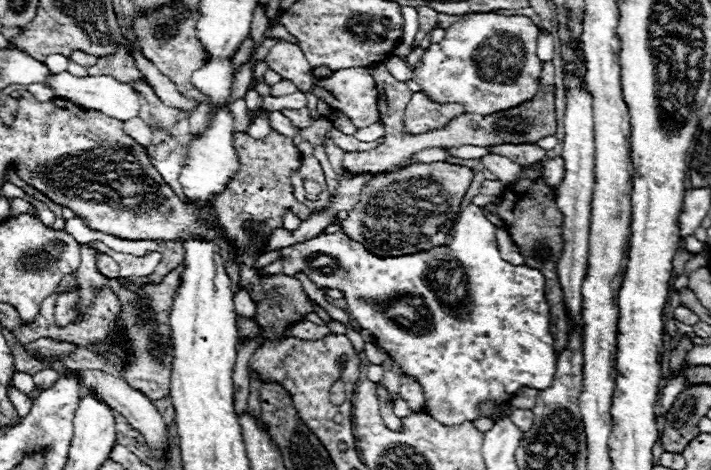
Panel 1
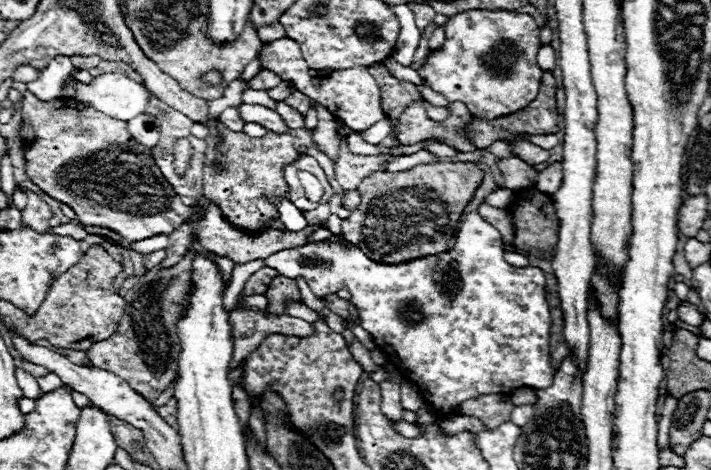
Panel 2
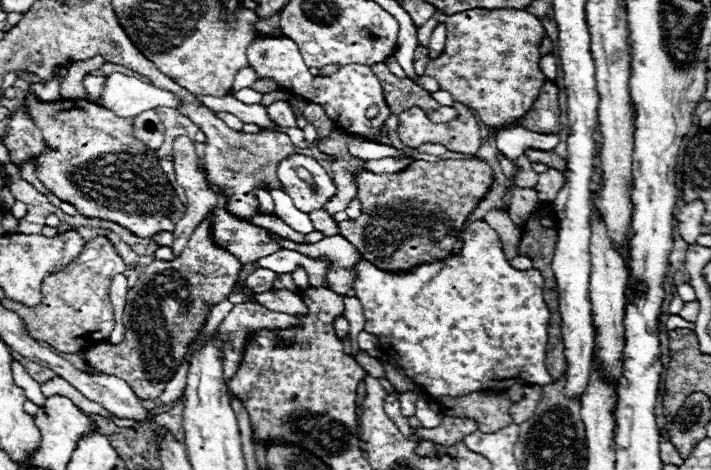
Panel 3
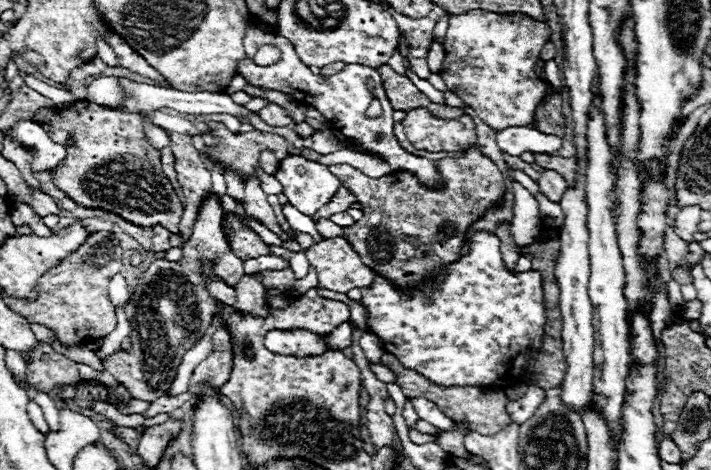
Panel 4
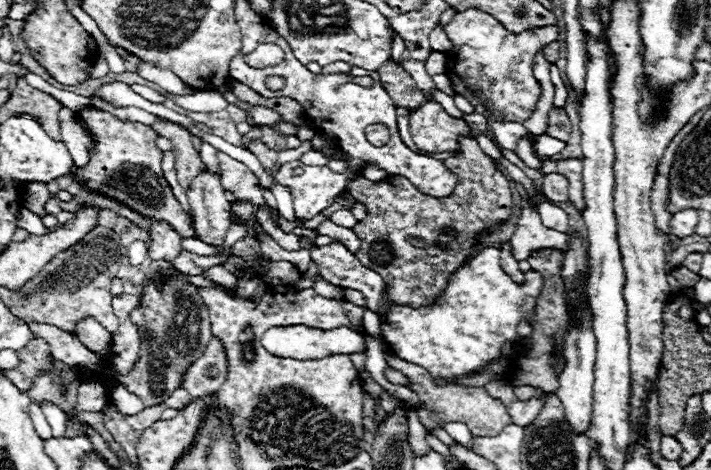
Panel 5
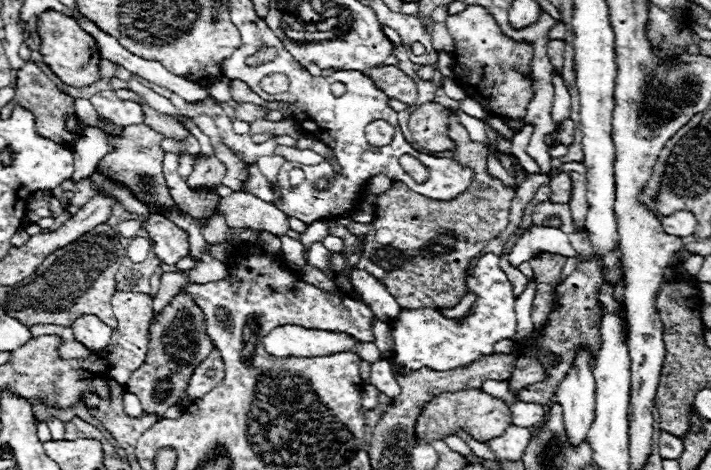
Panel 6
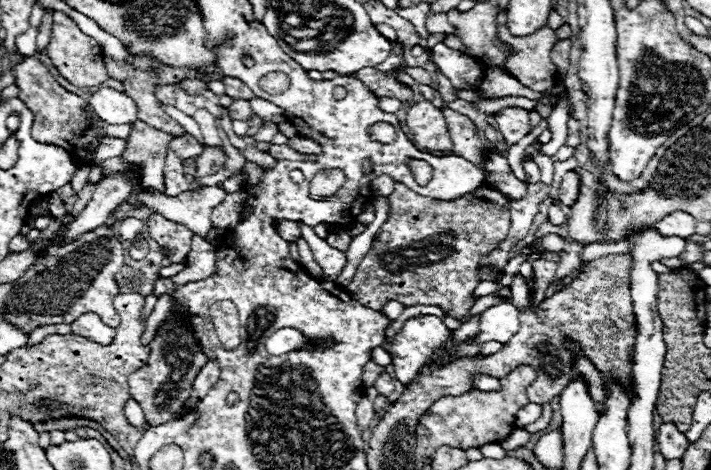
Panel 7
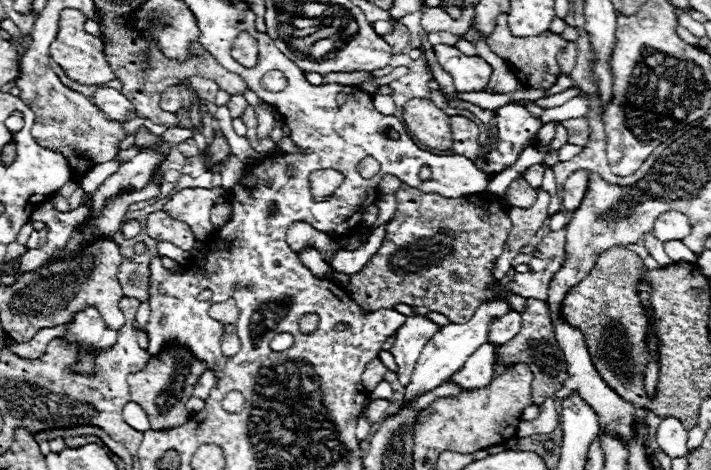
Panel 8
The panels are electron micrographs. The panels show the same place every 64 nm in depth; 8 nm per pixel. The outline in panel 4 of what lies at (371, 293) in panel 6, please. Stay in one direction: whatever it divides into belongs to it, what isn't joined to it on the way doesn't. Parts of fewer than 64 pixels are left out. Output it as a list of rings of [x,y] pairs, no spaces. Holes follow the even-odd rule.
[[[326,238],[304,252],[318,270],[318,280],[324,288],[348,292],[352,288],[366,288],[376,278],[374,270],[362,264],[356,250],[344,238]]]

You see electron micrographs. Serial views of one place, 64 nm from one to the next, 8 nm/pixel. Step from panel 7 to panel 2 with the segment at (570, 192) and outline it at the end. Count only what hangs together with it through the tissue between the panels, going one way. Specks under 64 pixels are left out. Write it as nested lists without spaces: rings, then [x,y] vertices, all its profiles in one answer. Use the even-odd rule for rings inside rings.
[[[554,162],[550,164],[548,168],[544,168],[540,174],[538,174],[538,190],[542,190],[544,194],[556,194],[558,188],[562,184],[562,162]]]

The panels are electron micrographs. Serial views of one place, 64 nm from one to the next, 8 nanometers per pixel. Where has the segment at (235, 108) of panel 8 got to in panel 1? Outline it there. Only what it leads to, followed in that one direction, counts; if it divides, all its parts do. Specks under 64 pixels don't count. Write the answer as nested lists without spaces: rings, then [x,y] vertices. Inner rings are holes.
[[[302,108],[302,110],[282,110],[282,114],[284,114],[296,128],[306,128],[306,126],[312,124],[312,118],[310,118],[308,108]]]

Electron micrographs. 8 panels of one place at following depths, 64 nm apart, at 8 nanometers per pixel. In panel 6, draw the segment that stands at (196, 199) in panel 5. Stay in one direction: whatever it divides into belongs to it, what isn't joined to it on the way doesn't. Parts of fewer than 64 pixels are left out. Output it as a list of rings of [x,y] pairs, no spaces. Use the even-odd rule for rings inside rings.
[[[198,156],[194,170],[188,178],[190,186],[210,186],[216,188],[226,174],[226,166],[216,156]],[[210,214],[208,216],[208,224],[202,228],[204,240],[208,244],[222,244],[222,242],[226,242],[226,232],[228,232],[228,226],[224,222],[224,216],[216,216],[216,214]]]

